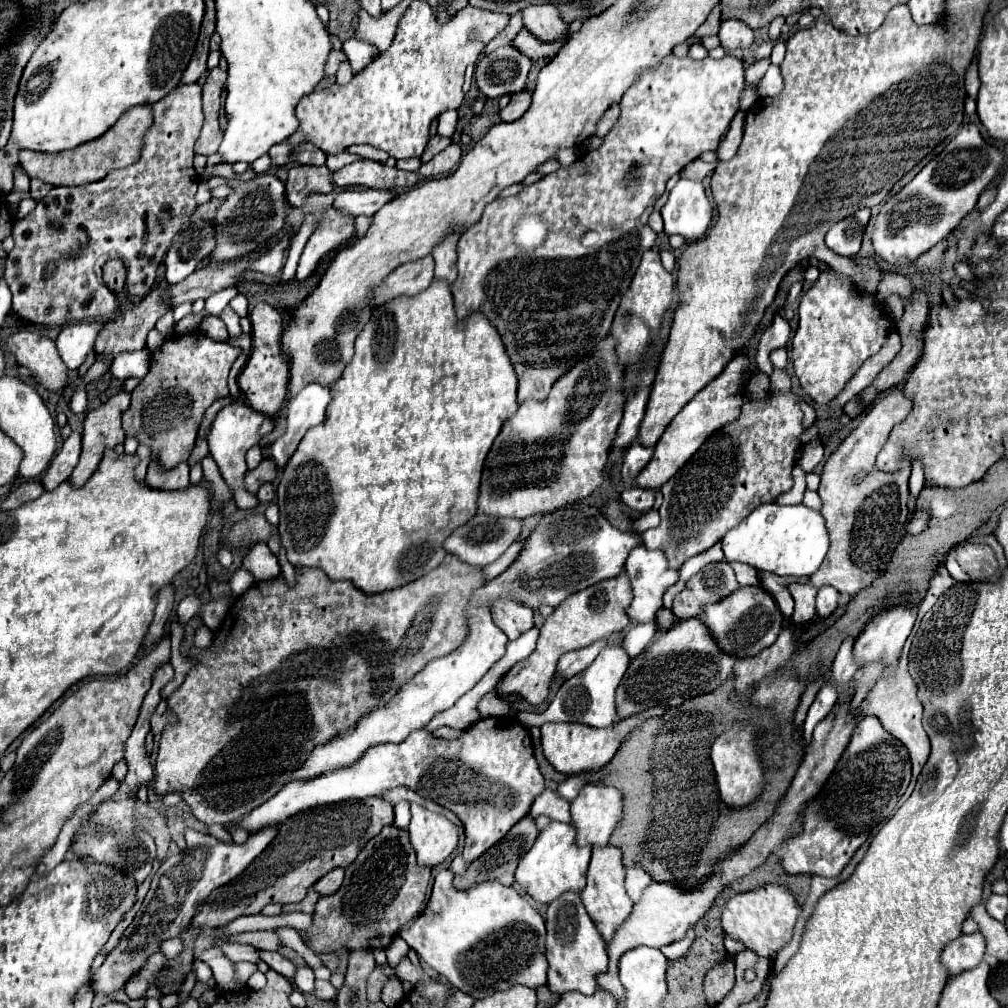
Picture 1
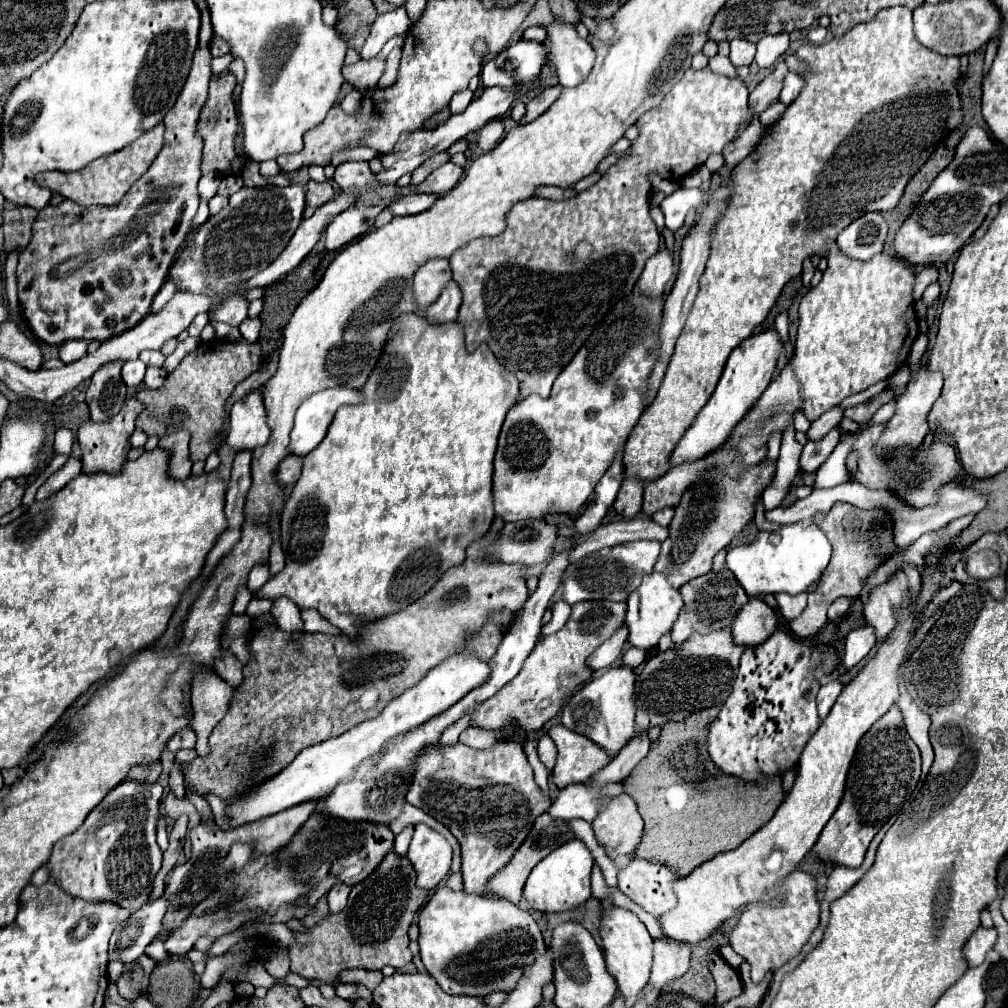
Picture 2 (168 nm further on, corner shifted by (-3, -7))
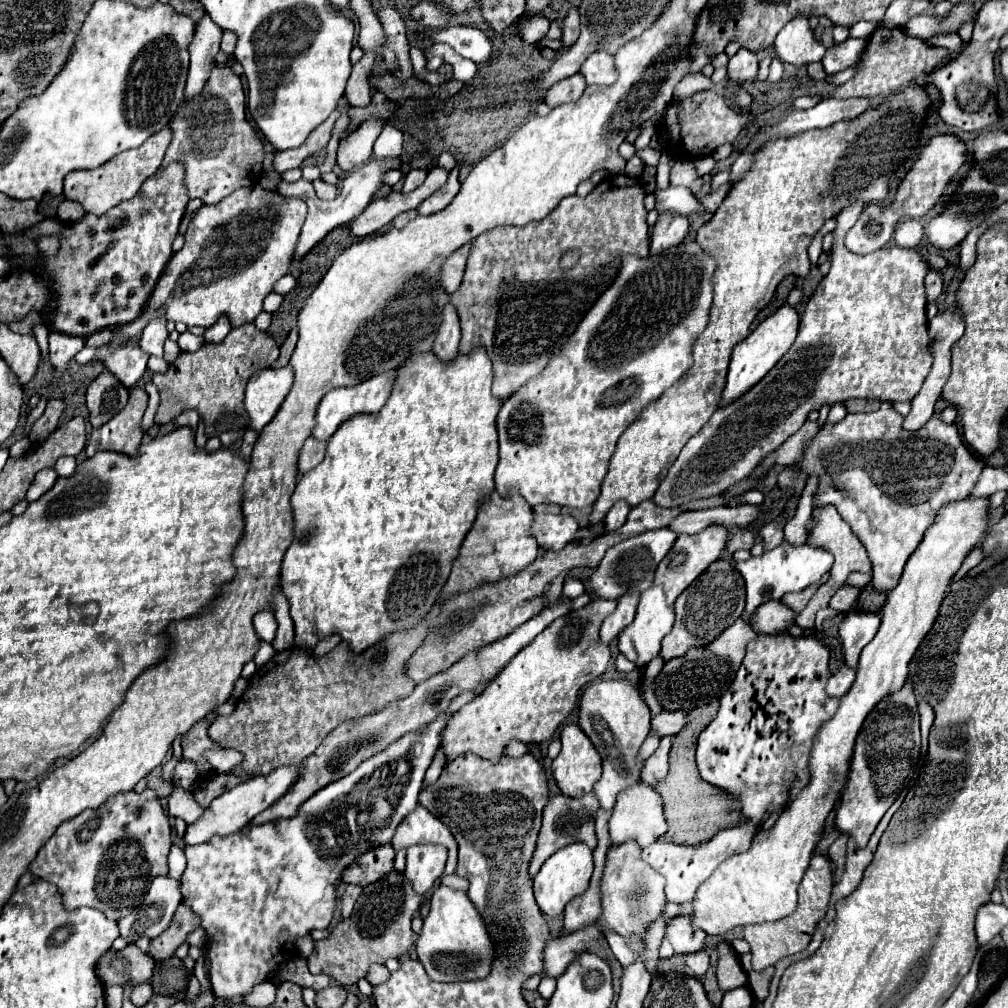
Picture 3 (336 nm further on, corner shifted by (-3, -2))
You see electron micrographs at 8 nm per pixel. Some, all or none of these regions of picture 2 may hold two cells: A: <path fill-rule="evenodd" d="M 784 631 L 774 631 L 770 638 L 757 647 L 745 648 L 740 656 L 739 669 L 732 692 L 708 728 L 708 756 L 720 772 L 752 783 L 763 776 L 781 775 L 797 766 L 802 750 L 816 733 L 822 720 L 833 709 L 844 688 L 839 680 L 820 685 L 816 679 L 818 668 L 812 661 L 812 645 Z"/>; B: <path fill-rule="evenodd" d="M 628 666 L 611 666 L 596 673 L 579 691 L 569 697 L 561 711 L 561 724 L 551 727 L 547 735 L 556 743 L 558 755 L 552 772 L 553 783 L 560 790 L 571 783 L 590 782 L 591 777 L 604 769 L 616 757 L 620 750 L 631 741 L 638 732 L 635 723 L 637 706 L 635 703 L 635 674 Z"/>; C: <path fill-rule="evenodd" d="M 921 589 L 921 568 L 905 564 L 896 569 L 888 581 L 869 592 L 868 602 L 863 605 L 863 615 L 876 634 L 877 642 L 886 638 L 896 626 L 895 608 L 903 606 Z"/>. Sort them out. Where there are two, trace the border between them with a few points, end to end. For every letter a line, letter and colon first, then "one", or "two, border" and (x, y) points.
A: two, border (820, 685), (815, 701), (817, 713), (821, 720)
B: two, border (560, 724), (583, 734), (595, 742), (610, 758)
C: one

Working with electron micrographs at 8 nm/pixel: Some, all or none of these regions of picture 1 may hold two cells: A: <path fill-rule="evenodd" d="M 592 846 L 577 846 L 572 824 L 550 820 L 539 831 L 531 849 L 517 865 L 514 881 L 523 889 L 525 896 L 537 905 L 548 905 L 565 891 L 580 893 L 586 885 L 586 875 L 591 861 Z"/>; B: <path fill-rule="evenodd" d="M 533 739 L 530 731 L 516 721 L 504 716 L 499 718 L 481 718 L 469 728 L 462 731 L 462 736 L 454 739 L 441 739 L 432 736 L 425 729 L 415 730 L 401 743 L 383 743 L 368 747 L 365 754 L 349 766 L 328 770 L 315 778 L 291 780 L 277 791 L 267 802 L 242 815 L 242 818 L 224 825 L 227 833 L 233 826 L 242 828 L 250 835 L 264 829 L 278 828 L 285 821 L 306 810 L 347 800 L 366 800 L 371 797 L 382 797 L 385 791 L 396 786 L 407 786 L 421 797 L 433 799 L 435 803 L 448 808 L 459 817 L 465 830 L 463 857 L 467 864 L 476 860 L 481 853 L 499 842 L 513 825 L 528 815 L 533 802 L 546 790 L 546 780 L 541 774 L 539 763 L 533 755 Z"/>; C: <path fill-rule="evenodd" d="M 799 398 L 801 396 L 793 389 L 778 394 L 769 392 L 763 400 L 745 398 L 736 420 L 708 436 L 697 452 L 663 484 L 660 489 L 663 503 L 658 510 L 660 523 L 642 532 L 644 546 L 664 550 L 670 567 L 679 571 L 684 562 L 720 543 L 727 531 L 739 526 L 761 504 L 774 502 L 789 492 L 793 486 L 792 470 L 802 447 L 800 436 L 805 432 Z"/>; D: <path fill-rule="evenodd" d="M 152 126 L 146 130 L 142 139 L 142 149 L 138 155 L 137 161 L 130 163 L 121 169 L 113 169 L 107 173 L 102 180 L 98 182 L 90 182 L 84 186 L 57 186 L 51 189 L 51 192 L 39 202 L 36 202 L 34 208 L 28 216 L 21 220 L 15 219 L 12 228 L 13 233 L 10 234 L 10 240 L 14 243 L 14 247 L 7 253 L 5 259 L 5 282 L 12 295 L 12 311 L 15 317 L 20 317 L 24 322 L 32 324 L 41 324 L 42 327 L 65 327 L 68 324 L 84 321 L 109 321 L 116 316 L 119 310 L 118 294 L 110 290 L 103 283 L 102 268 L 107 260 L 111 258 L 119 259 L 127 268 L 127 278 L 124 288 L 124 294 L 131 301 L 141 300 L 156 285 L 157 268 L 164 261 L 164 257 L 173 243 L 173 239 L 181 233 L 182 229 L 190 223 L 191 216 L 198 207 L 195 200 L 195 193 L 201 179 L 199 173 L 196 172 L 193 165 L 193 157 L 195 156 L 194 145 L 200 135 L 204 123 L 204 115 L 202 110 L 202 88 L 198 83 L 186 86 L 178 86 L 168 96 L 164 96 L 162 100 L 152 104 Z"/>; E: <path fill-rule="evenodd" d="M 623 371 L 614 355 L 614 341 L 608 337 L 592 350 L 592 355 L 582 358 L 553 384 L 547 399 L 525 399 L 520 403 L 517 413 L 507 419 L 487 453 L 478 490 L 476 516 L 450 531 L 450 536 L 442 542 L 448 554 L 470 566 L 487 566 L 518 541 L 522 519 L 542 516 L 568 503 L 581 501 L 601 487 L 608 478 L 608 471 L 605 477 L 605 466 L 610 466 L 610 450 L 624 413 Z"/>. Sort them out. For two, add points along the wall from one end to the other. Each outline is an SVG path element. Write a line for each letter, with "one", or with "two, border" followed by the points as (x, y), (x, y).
A: one
B: one
C: one
D: one
E: two, border (476, 514), (484, 513), (495, 517), (521, 519)

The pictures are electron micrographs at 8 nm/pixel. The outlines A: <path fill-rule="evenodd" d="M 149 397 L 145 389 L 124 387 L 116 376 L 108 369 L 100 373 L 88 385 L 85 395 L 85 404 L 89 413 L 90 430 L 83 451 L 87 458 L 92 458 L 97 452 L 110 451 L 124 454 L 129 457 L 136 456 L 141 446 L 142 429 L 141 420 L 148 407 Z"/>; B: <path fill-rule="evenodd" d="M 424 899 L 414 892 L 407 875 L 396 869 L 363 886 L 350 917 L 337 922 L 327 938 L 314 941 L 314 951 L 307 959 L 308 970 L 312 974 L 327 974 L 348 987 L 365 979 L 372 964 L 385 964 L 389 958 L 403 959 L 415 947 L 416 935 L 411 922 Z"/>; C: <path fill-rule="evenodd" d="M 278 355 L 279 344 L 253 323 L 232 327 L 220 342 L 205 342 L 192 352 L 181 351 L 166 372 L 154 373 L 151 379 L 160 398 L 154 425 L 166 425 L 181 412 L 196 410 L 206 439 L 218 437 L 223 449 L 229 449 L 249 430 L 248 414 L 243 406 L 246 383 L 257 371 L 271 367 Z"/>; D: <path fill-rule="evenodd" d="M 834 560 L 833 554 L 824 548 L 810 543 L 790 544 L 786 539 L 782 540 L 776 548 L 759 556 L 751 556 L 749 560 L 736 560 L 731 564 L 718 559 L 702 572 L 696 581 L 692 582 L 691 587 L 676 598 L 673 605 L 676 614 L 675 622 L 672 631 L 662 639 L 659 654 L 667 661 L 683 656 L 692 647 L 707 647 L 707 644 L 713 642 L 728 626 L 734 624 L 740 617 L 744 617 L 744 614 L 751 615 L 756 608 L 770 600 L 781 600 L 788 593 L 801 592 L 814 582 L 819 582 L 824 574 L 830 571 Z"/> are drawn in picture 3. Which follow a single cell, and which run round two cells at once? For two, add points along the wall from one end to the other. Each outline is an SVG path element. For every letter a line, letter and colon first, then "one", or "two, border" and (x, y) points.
A: two, border (130, 390), (125, 406), (114, 417), (97, 427), (90, 428)
B: one
C: one
D: two, border (733, 564), (744, 583), (745, 613)

